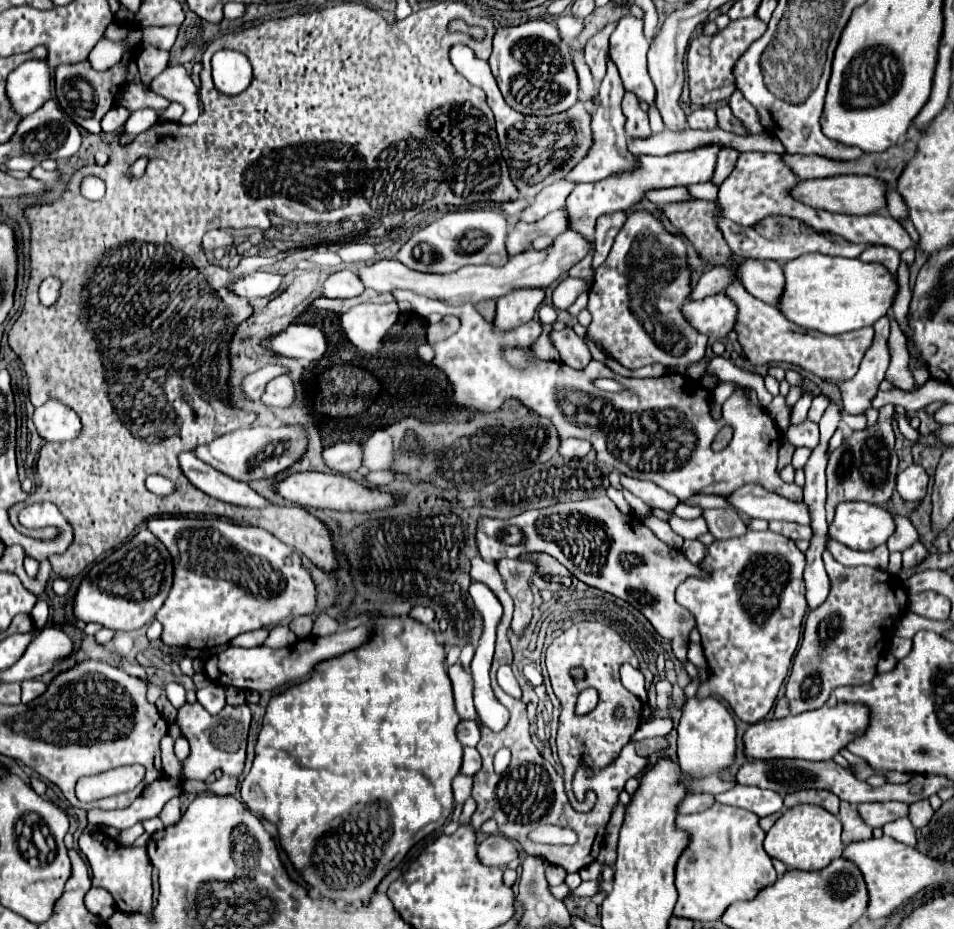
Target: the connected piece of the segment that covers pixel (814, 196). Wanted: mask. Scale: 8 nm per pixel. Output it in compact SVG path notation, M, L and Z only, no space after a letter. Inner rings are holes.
M836 176L836 178L820 178L820 180L800 180L790 190L790 196L818 210L828 210L838 214L872 214L886 206L884 200L886 188L890 188L890 184L876 180L872 176Z

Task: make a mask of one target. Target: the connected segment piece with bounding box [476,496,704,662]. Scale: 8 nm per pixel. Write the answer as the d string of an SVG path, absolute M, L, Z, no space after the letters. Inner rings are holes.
M600 496L556 504L542 510L528 510L508 520L482 518L478 522L476 542L480 556L486 562L520 558L522 554L530 552L550 554L580 582L630 602L648 618L662 638L668 638L676 658L680 662L686 660L688 632L694 628L694 616L680 606L674 596L676 588L686 578L704 576L704 572L696 564L690 564L680 550L668 548L664 542L660 542L656 534L636 516L622 514L610 498ZM586 524L594 526L594 530L588 530L588 534L582 530ZM570 534L574 534L574 560L570 556L570 542L566 540Z

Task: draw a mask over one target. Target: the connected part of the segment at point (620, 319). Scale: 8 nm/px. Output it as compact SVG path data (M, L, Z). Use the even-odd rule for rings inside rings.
M636 210L628 216L626 224L618 232L610 256L596 268L594 284L590 288L588 310L592 324L588 336L600 342L600 348L610 352L622 366L640 368L646 364L662 366L692 366L704 360L708 338L694 332L680 314L680 306L690 294L690 272L686 268L686 242L680 236L664 230L658 218L646 210Z

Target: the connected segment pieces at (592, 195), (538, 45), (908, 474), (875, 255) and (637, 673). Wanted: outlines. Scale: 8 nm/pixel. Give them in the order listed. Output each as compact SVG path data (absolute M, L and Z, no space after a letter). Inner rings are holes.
M704 146L696 148L690 152L676 152L668 156L636 156L636 168L634 172L622 172L620 176L608 176L608 180L600 180L596 184L576 184L572 194L566 200L566 214L570 222L570 230L580 232L590 244L588 256L580 260L574 268L570 268L572 278L580 278L586 284L592 284L592 256L594 256L594 226L596 220L604 212L626 212L632 210L640 200L644 200L644 194L656 188L672 188L672 186L682 186L682 184L696 184L696 182L708 182L714 174L716 166L716 156L718 156L718 146Z
M528 20L518 26L498 26L490 68L508 106L524 114L552 116L566 112L576 104L578 78L568 46L562 44L556 26L548 20Z
M912 464L906 470L898 472L896 478L896 490L904 500L920 502L928 488L928 474L920 464Z
M870 246L860 254L860 260L884 264L888 268L888 272L892 272L892 274L896 274L896 270L900 266L900 254L888 246Z
M624 663L620 667L620 677L623 686L637 696L643 703L647 700L647 691L644 687L644 677L640 670Z

